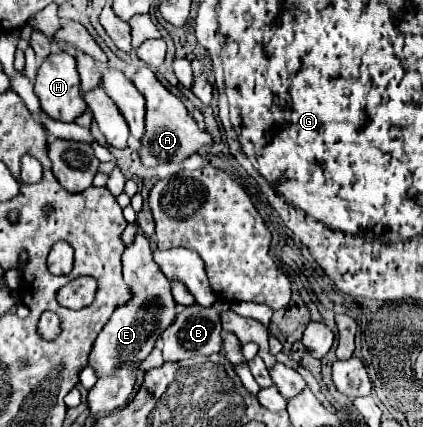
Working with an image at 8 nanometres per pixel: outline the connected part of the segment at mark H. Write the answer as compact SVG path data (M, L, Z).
M54 51L44 59L44 63L38 67L34 91L40 99L42 111L54 119L70 123L86 111L86 101L82 99L82 93L80 93L80 77L76 71L76 59L66 51Z

